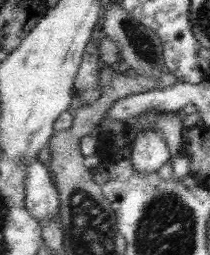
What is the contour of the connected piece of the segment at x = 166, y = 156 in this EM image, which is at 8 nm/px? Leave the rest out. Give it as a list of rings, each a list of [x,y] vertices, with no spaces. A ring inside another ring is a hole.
[[[145,129],[132,142],[132,158],[137,171],[151,173],[159,170],[171,158],[167,140],[155,129]]]

